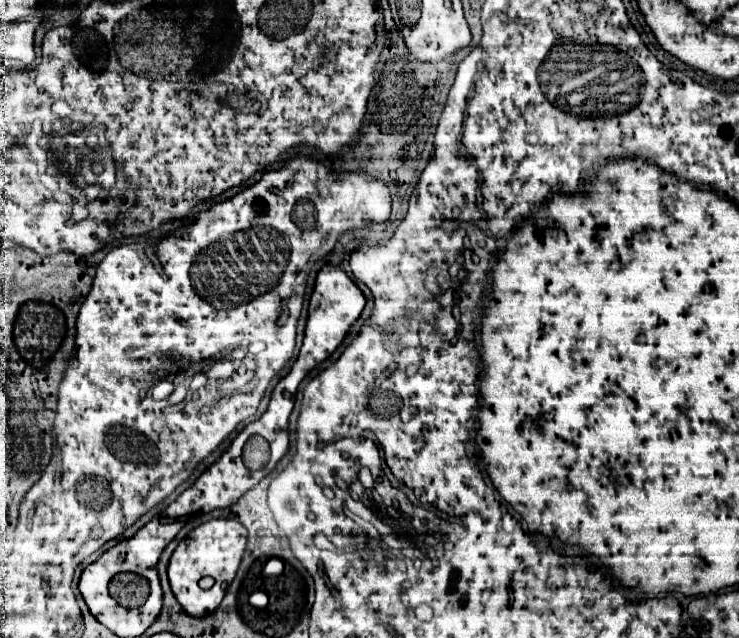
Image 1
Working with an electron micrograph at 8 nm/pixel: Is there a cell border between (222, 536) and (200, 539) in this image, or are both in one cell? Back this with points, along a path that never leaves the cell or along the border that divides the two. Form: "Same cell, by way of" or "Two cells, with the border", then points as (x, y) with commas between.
Same cell, by way of (211, 525)

